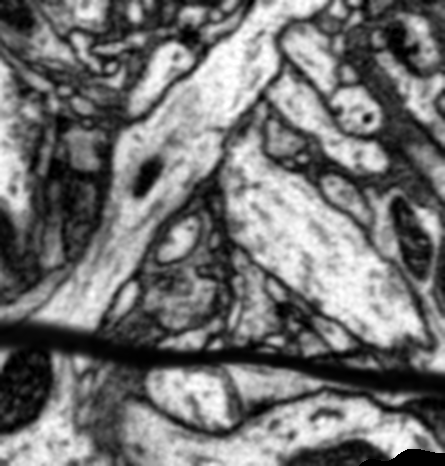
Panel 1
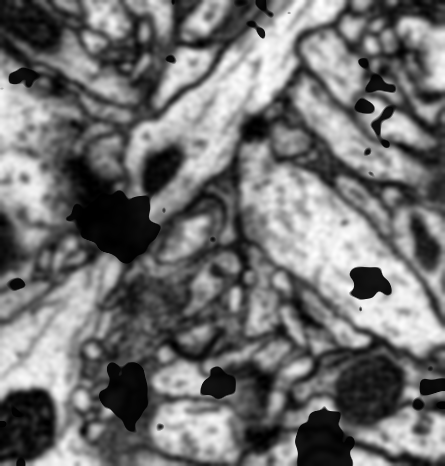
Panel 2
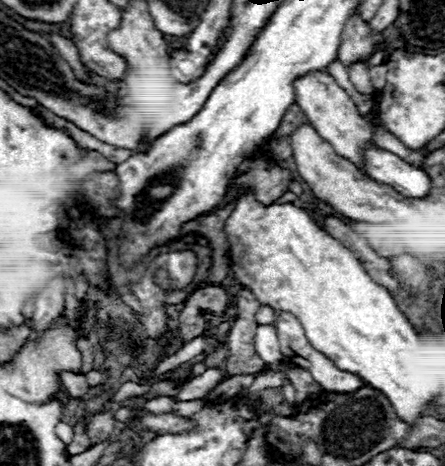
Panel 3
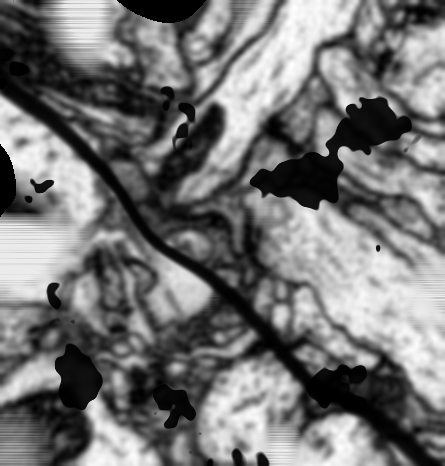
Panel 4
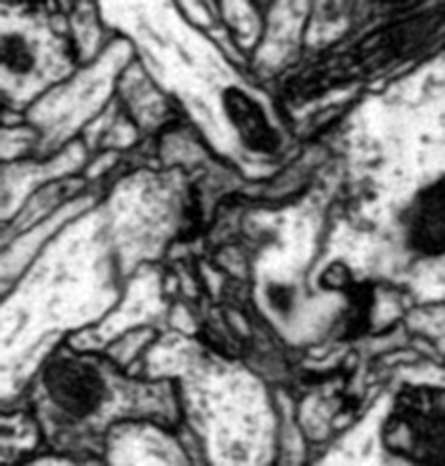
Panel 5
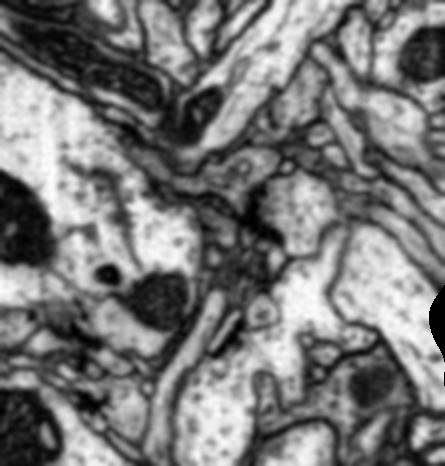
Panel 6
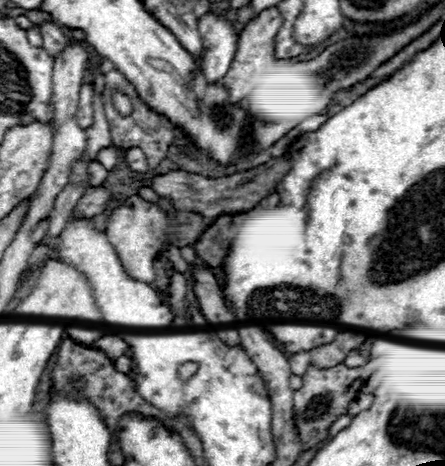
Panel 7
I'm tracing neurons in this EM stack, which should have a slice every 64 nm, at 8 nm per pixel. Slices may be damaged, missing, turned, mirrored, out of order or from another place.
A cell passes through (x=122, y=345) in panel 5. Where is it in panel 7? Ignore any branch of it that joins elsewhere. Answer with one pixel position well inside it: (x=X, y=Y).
(x=113, y=346)

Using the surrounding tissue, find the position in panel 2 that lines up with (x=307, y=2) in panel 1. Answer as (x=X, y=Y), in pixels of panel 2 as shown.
(x=321, y=9)

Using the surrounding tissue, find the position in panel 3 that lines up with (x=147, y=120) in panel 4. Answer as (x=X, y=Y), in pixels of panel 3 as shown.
(x=134, y=136)

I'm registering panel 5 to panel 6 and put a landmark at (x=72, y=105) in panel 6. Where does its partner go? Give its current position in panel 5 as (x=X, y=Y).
(x=372, y=105)

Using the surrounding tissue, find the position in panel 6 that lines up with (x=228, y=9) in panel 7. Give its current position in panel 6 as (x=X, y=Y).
(x=192, y=1)

